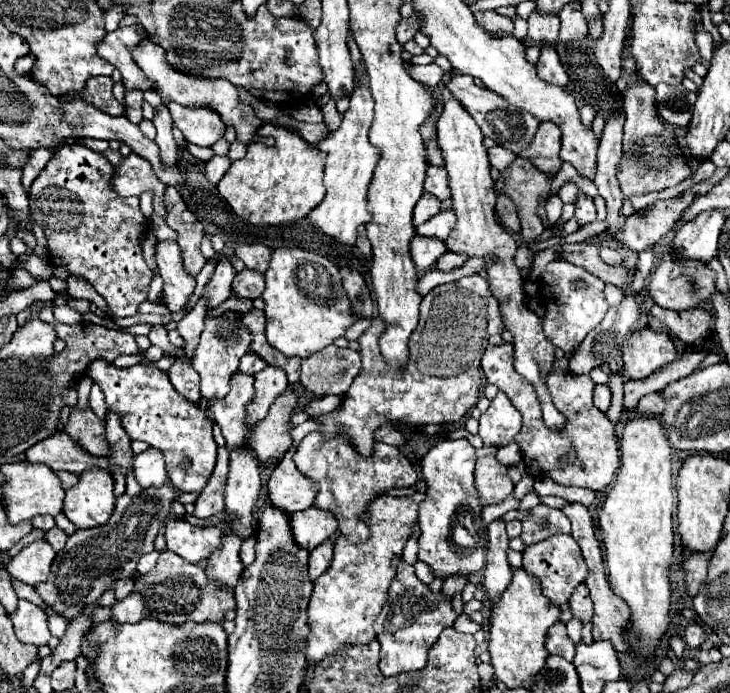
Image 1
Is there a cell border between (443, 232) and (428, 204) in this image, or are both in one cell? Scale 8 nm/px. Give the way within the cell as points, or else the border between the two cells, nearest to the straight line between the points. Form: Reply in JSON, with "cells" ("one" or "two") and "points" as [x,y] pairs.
{"cells":"two","points":[[416,228],[419,225],[425,223],[425,221],[429,221],[431,217],[438,215],[442,210],[444,210],[446,206]]}

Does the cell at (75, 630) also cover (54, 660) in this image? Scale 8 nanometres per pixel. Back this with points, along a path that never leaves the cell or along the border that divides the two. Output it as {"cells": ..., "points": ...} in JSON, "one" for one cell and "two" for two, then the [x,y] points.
{"cells":"one","points":[[69,649]]}

